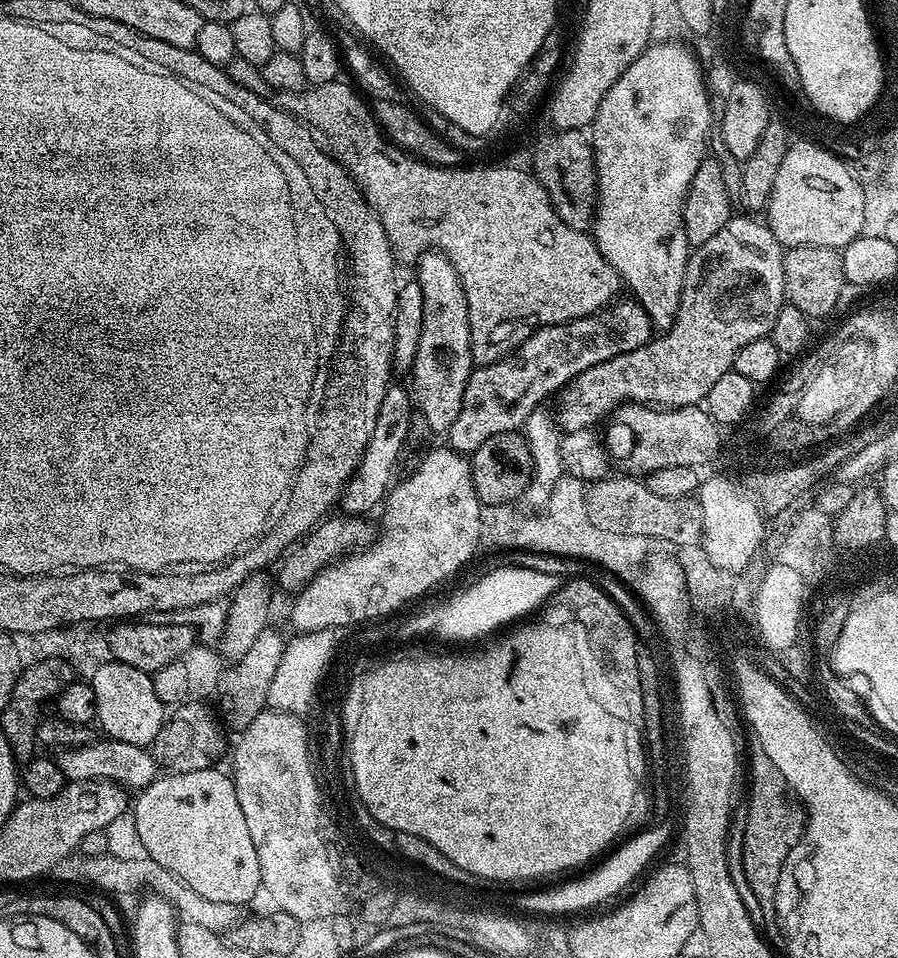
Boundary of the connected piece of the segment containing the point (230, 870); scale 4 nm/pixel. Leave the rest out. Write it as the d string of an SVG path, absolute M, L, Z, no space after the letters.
M218 769L157 775L137 800L135 797L136 836L148 858L182 878L195 893L213 902L247 906L261 891L258 853L246 828L233 777Z

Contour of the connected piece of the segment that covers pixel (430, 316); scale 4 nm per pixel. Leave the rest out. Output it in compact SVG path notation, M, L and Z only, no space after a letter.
M429 250L422 253L415 268L415 279L419 280L422 286L422 338L418 338L418 354L412 363L410 391L419 415L420 412L424 415L425 422L434 431L444 434L458 418L458 410L462 410L462 394L468 389L468 379L474 367L472 347L470 346L470 318L466 306L466 294L462 290L462 282L458 278L450 258L446 258L444 252Z

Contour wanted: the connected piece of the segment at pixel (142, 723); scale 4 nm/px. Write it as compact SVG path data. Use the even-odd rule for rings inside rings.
M109 659L108 664L100 664L91 669L90 683L96 699L96 720L104 727L105 737L138 745L151 745L162 729L166 715L166 705L154 694L151 675L134 666Z

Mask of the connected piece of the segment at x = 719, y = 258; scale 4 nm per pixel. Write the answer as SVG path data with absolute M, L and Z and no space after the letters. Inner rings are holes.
M736 214L728 219L726 226L718 230L718 234L710 238L710 242L695 245L694 251L688 257L684 293L680 299L676 323L671 328L649 340L638 350L618 354L606 362L598 362L598 366L590 366L590 370L582 370L582 374L564 385L564 401L560 404L560 421L558 420L559 427L564 432L592 428L600 419L603 421L629 402L641 406L667 406L672 410L699 405L707 401L710 386L714 386L714 382L718 382L722 374L732 371L732 363L738 350L742 350L746 342L763 340L771 333L774 318L778 318L786 303L785 249L778 242L778 238L774 238L763 219L743 215Z

